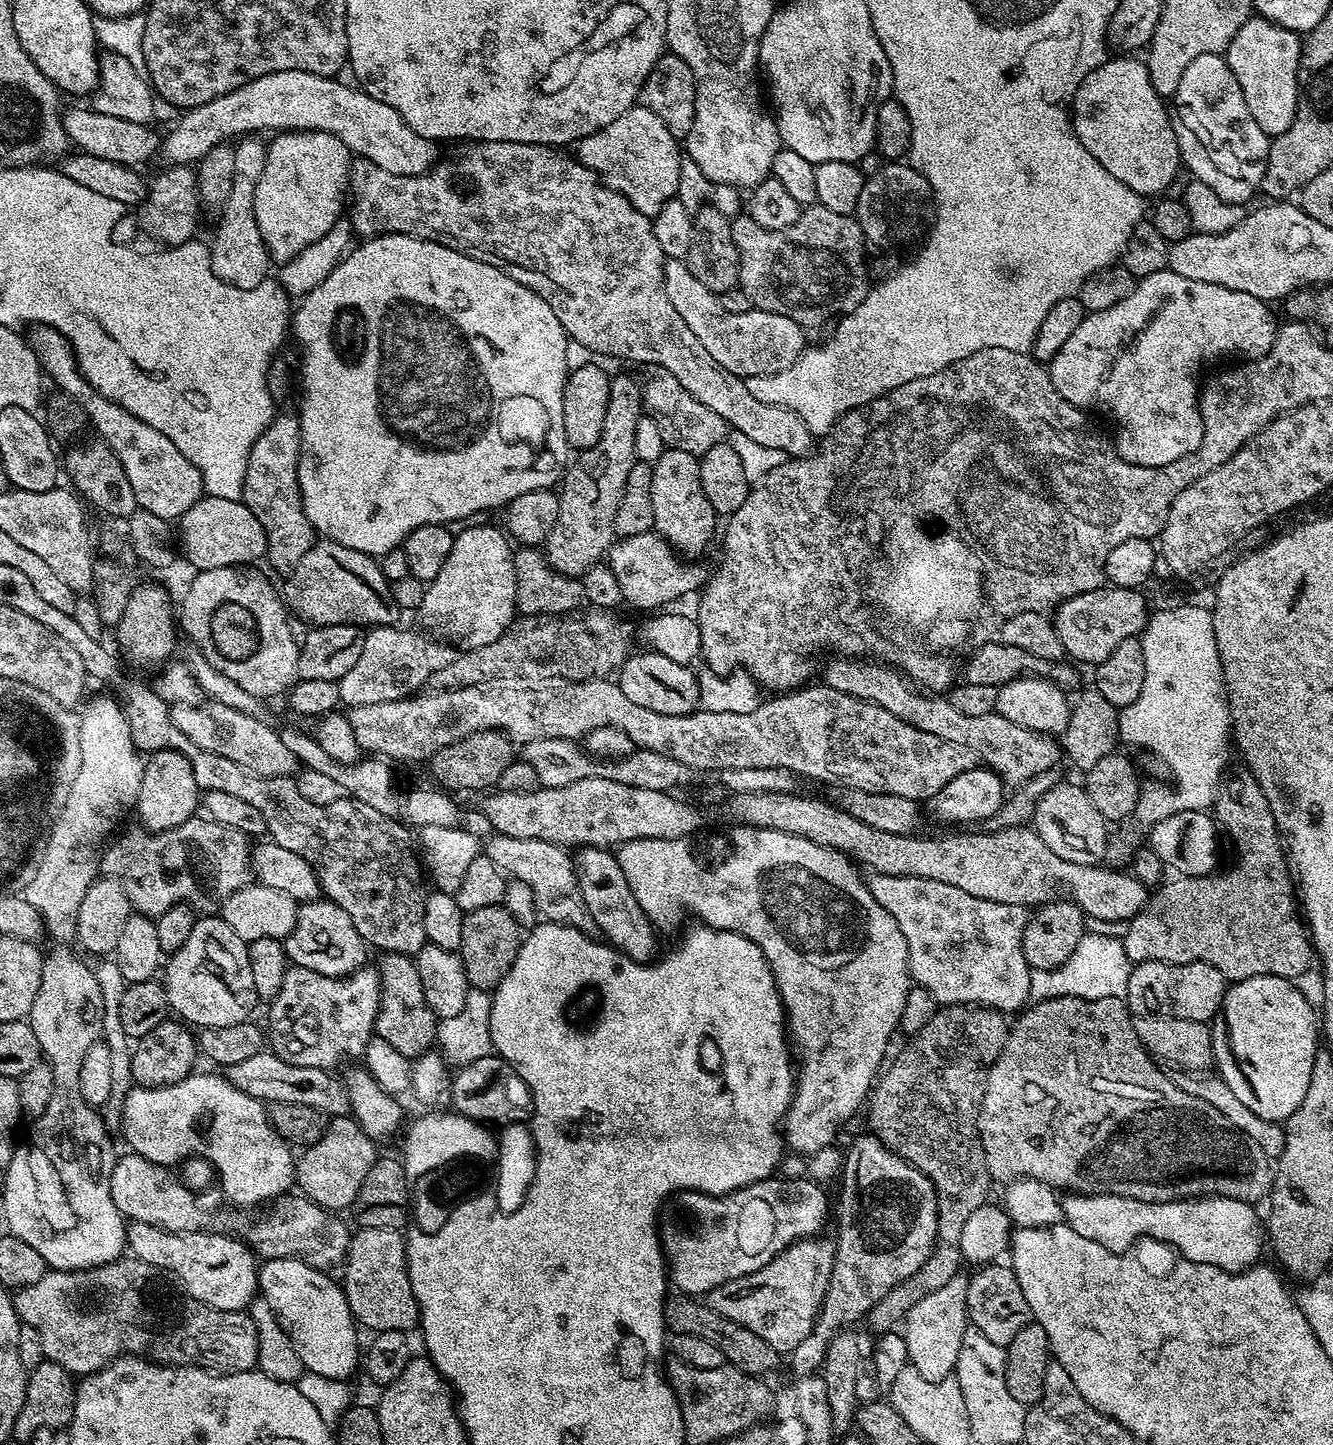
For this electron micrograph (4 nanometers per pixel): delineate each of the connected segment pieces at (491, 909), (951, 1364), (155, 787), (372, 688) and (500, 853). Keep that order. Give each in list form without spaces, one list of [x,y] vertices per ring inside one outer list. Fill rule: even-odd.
[[[503,905],[488,906],[465,913],[462,942],[458,951],[470,988],[493,991],[509,972],[514,958],[517,957],[517,950],[522,943],[522,931],[520,932],[515,918],[506,909]]]
[[[961,1272],[941,1289],[922,1298],[905,1316],[904,1335],[907,1338],[909,1363],[930,1382],[947,1380],[955,1371],[963,1336],[970,1322],[966,1306],[968,1289],[969,1275]]]
[[[162,749],[153,752],[144,760],[142,786],[138,790],[134,809],[139,823],[149,832],[165,832],[182,822],[193,819],[202,804],[202,791],[194,778],[194,770],[184,755],[174,749]]]
[[[404,626],[373,627],[365,635],[358,662],[354,662],[354,667],[339,681],[340,704],[349,704],[349,709],[354,710],[358,706],[373,706],[375,703],[400,700],[419,693],[427,685],[432,673],[445,664],[446,655],[437,643],[417,632],[407,632]]]
[[[499,834],[491,838],[493,840],[486,844],[486,855],[500,867],[505,877],[512,879],[513,876],[518,883],[528,887],[545,921],[567,924],[579,932],[596,932],[594,918],[590,918],[590,910],[586,910],[586,902],[582,902],[582,890],[578,890],[578,878],[574,874],[572,856],[567,847],[534,838],[510,838]]]

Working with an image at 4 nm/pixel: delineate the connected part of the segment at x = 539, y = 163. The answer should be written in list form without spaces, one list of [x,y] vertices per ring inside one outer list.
[[[478,140],[463,145],[460,156],[453,160],[445,159],[437,163],[436,167],[420,176],[399,176],[390,174],[390,170],[382,170],[374,166],[374,162],[353,159],[348,175],[348,196],[350,197],[351,231],[360,235],[360,238],[371,238],[374,236],[385,236],[386,234],[406,234],[414,238],[422,238],[430,242],[438,242],[450,250],[458,250],[458,254],[466,254],[478,262],[486,262],[514,278],[514,282],[522,282],[530,290],[542,298],[542,302],[550,305],[550,310],[558,314],[558,322],[562,322],[564,333],[569,341],[581,343],[591,354],[600,356],[613,356],[616,360],[633,360],[637,366],[653,364],[658,366],[661,372],[669,372],[702,406],[710,406],[714,414],[718,414],[726,423],[730,422],[730,414],[734,410],[742,408],[754,408],[754,394],[750,394],[747,383],[739,376],[730,373],[716,364],[710,354],[706,352],[702,343],[694,336],[693,331],[682,320],[681,315],[674,310],[673,304],[666,296],[666,288],[663,286],[663,270],[666,257],[662,254],[662,246],[658,246],[658,238],[654,238],[652,221],[649,216],[642,214],[642,210],[634,210],[634,206],[625,196],[608,188],[604,181],[596,173],[581,164],[579,159],[563,156],[561,149],[546,144],[527,144],[526,142],[490,142],[489,140]]]

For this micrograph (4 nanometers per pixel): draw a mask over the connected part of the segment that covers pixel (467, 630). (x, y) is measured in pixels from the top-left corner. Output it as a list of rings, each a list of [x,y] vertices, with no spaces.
[[[486,524],[470,526],[453,537],[450,555],[438,577],[429,581],[418,609],[425,633],[458,646],[461,651],[490,645],[518,614],[514,552],[507,535],[497,528]]]

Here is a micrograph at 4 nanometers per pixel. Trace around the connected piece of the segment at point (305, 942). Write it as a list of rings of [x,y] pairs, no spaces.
[[[327,898],[301,903],[296,909],[294,930],[290,930],[290,934],[284,937],[282,943],[284,953],[295,967],[314,970],[314,974],[348,976],[366,964],[366,945],[358,930],[354,930],[350,914],[346,914],[342,906]]]

